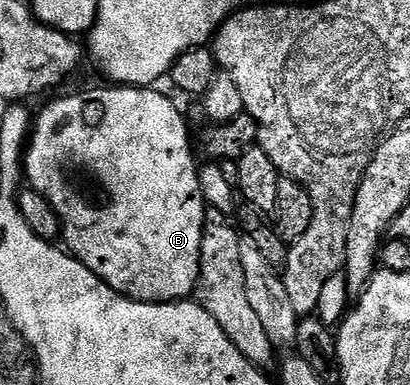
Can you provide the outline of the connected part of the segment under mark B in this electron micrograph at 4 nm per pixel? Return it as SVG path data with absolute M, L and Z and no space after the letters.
M103 85L100 91L83 91L80 95L67 95L64 99L55 99L40 115L36 114L25 148L25 179L30 190L41 193L59 218L61 239L66 250L79 262L86 265L101 282L109 285L126 299L136 299L138 303L177 303L187 301L195 294L199 283L199 266L201 265L201 241L203 227L207 223L208 203L203 199L201 181L199 180L200 164L195 163L191 152L193 135L187 132L188 120L183 120L181 112L175 108L171 99L166 99L161 92L151 87L128 87L126 85Z

